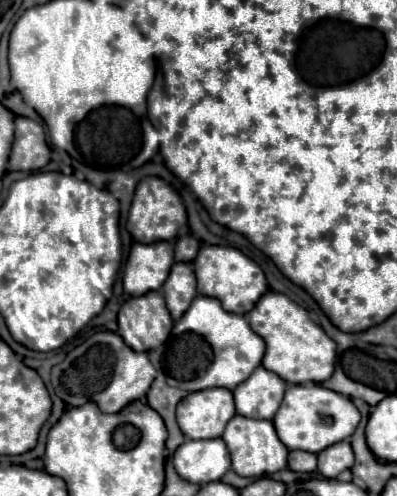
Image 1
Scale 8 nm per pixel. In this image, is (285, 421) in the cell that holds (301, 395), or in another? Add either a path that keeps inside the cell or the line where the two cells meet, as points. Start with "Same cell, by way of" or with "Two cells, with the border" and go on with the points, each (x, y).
Same cell, by way of (291, 419)

